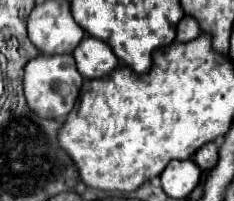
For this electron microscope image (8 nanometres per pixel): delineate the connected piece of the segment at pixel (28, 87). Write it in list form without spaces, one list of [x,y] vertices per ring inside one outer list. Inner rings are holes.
[[[38,55],[24,67],[24,95],[30,109],[46,119],[64,119],[76,105],[80,95],[82,75],[72,61],[72,55]]]

